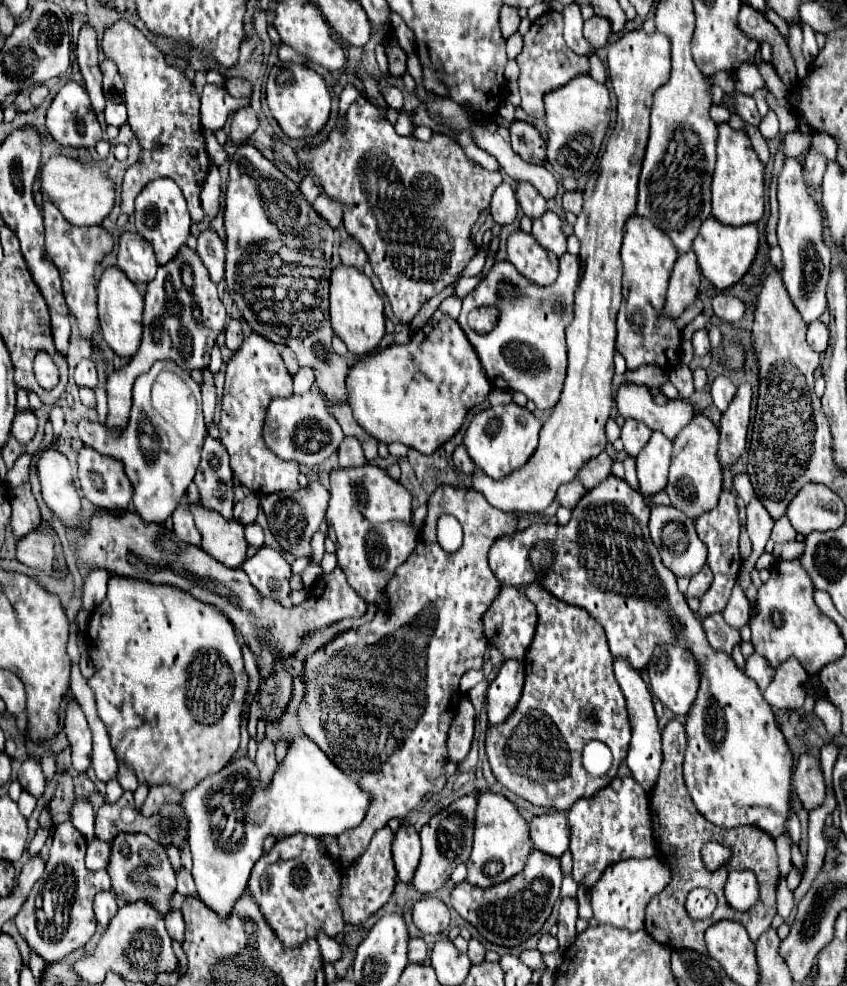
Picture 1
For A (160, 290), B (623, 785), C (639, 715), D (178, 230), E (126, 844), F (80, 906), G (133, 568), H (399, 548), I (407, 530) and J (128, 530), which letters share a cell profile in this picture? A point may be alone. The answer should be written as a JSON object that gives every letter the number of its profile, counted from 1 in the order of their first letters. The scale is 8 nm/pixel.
{"A":1,"B":2,"C":3,"D":4,"E":5,"F":6,"G":7,"H":8,"I":8,"J":7}

